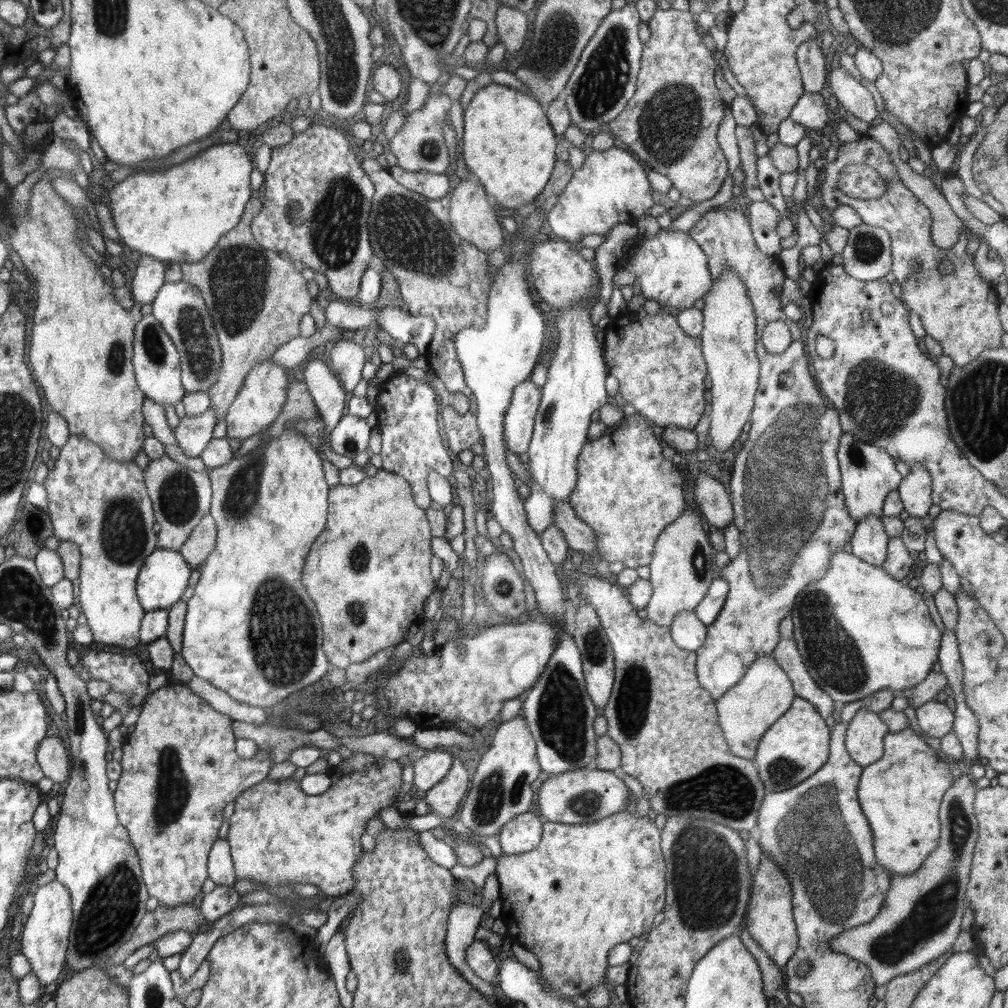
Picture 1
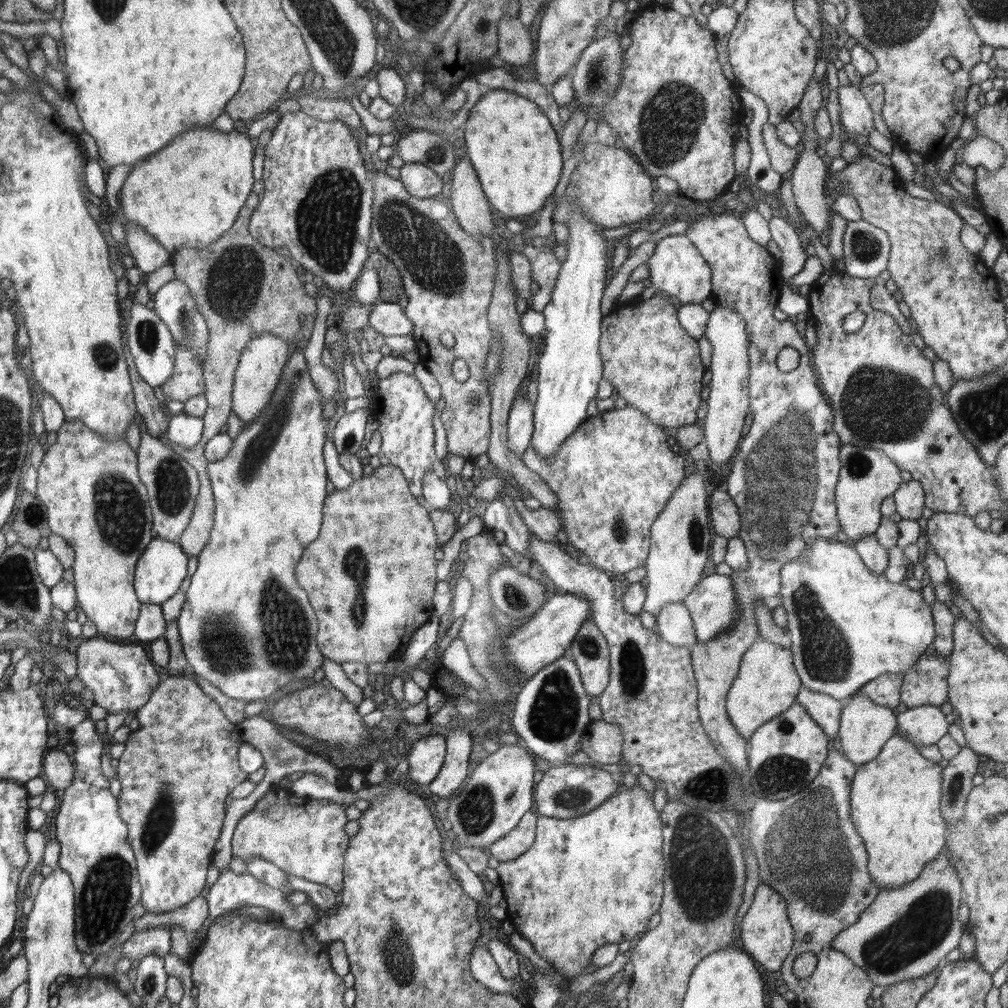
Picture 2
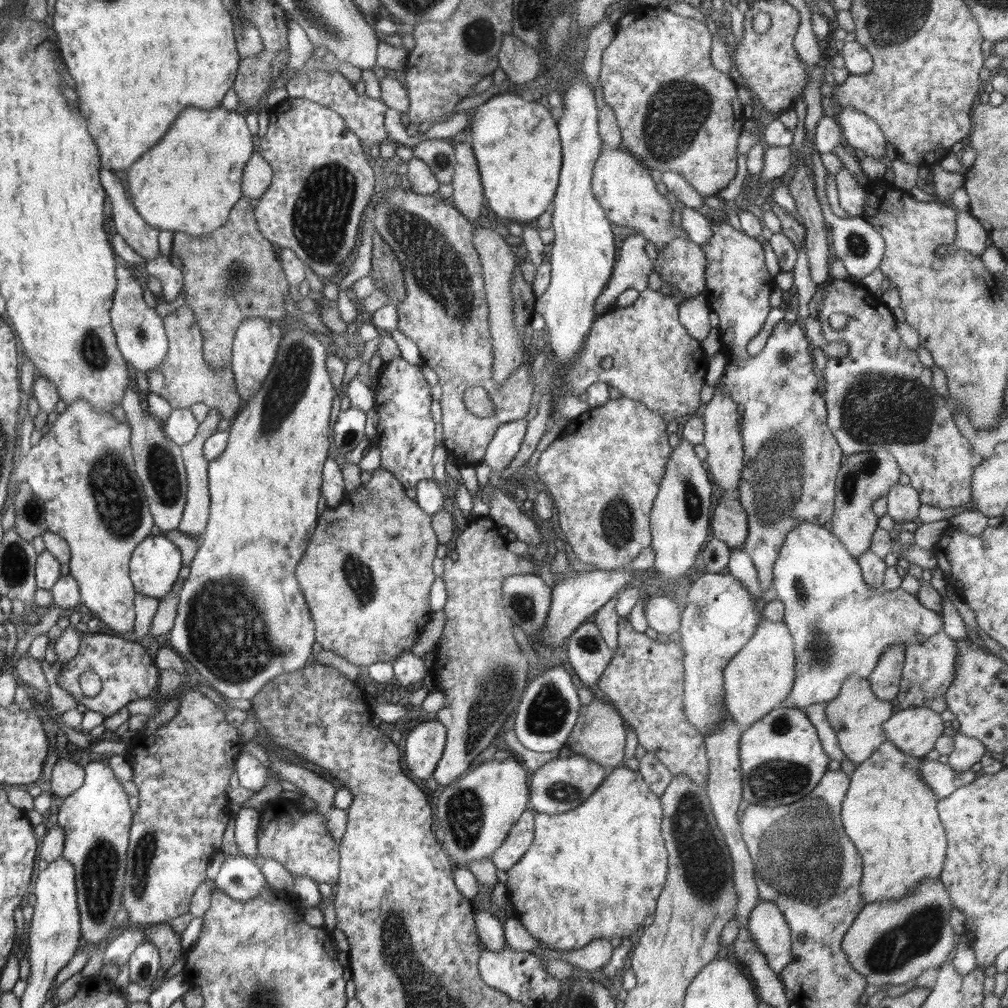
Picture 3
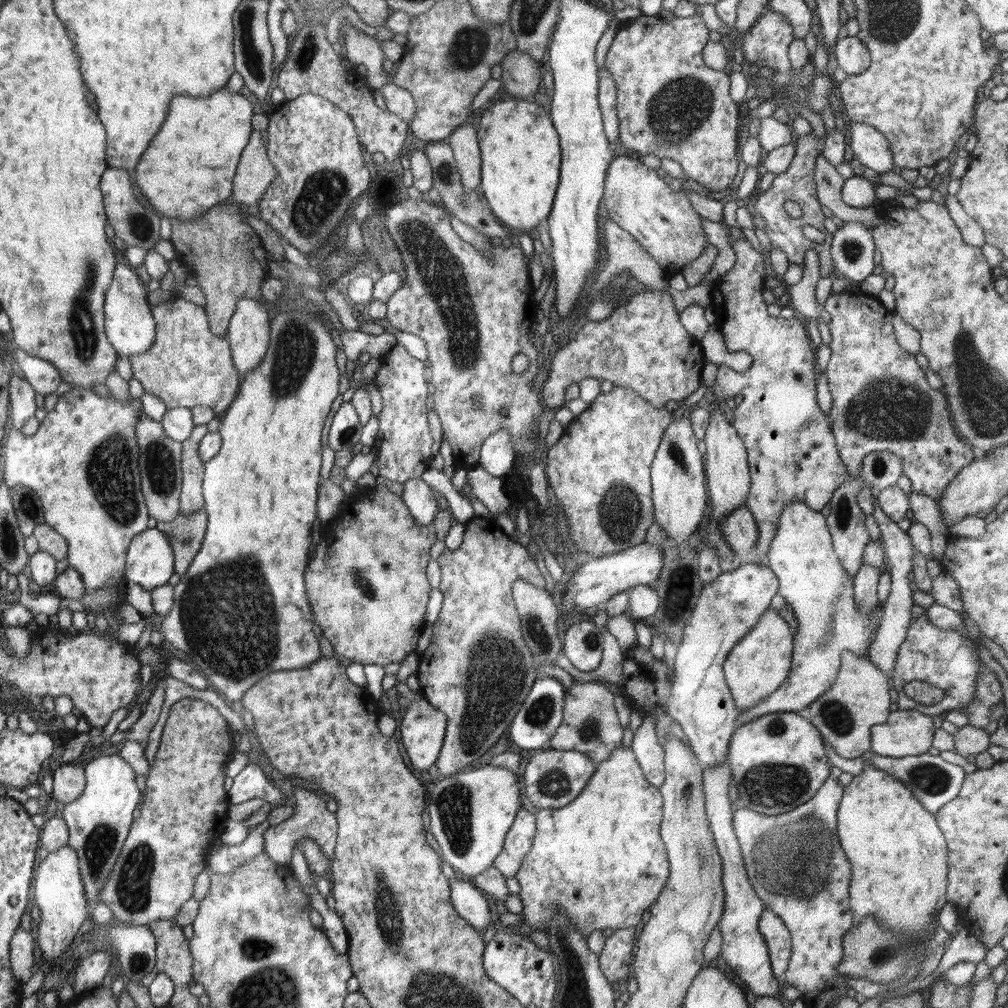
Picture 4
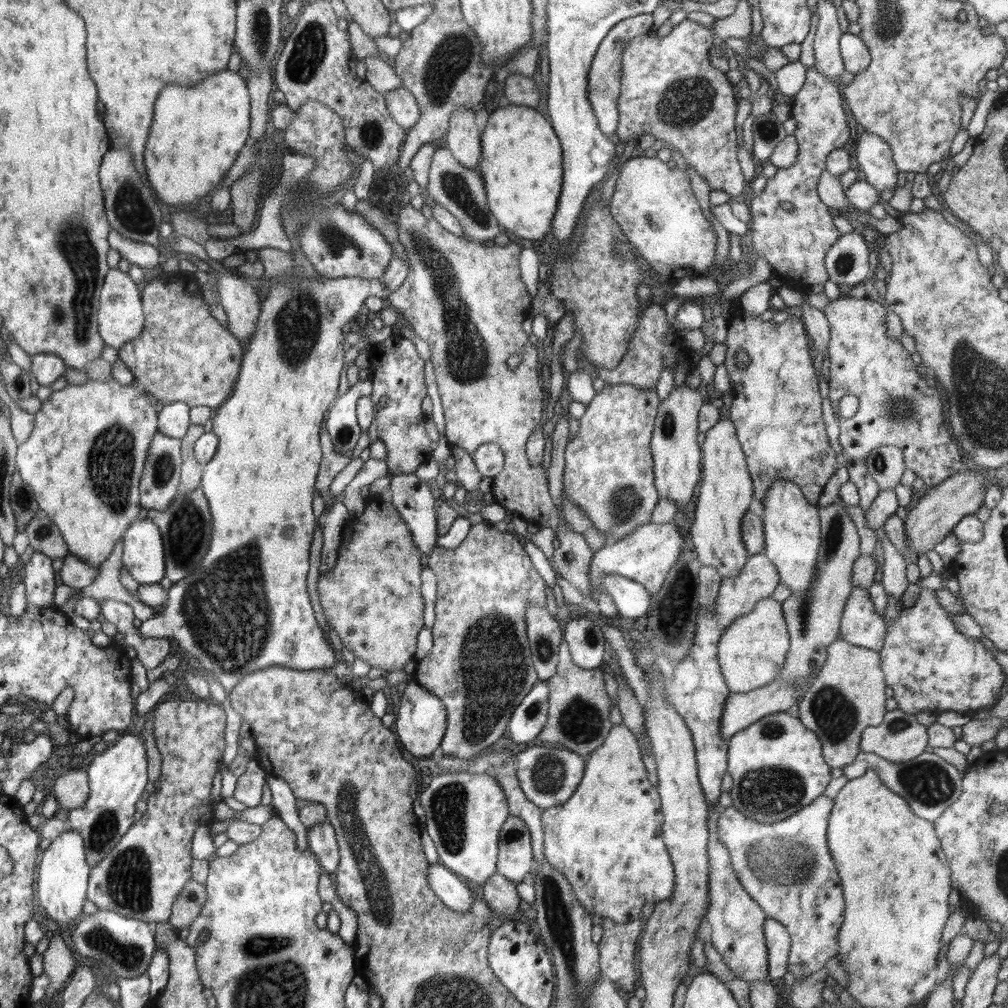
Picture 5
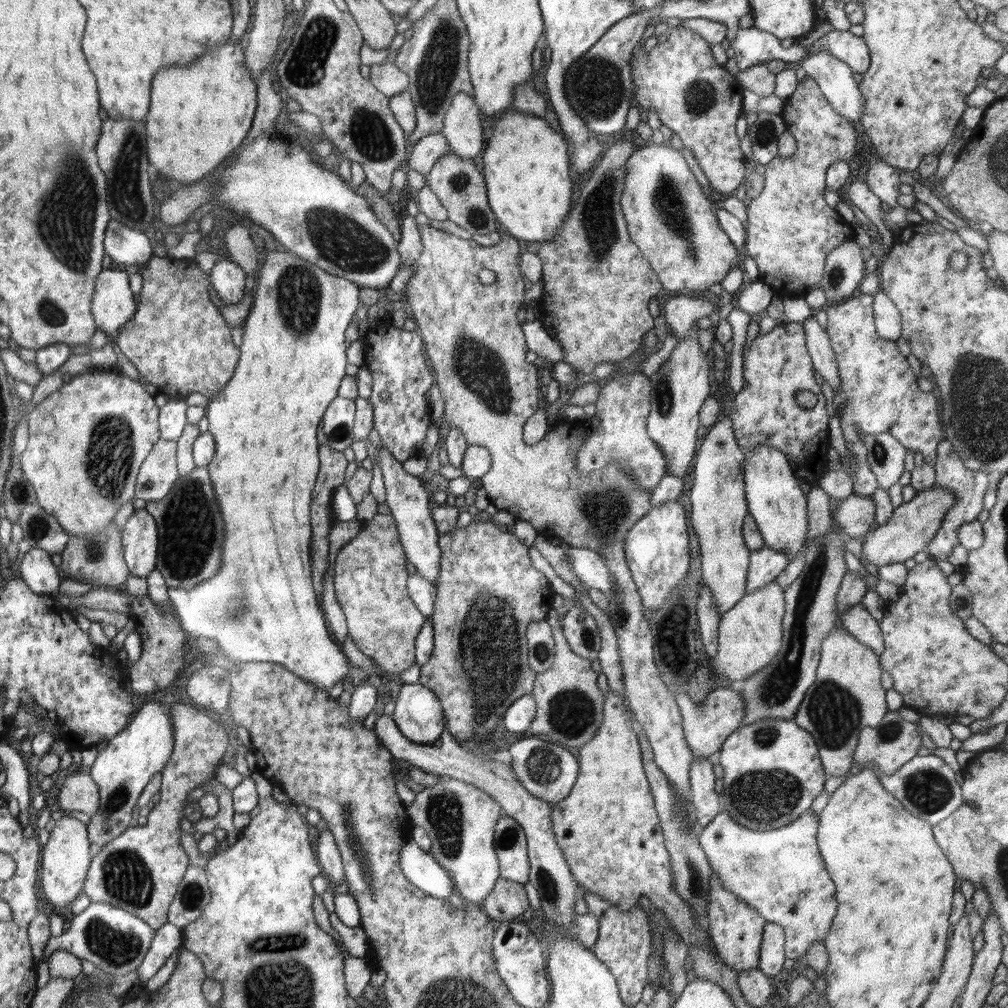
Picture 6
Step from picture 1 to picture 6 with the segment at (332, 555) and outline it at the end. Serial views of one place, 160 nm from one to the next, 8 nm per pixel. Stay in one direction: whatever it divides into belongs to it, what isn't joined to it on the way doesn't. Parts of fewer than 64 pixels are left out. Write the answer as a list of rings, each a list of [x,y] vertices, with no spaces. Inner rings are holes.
[[[376,513],[362,526],[357,538],[338,552],[334,564],[335,598],[347,620],[347,636],[362,654],[392,674],[400,674],[415,664],[415,638],[427,619],[408,596],[407,563],[392,515]]]

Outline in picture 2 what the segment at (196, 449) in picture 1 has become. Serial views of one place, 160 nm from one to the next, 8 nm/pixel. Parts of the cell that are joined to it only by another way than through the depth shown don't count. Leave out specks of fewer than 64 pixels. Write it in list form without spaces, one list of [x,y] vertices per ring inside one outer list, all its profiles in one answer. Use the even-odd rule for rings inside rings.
[[[182,411],[172,415],[171,420],[167,422],[166,438],[172,445],[177,445],[182,450],[188,450],[200,442],[203,432],[203,420]]]

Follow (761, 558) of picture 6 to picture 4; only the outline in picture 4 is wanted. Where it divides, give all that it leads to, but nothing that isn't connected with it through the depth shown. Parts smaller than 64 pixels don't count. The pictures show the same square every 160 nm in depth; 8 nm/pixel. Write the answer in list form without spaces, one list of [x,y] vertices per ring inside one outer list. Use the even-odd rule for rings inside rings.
[[[755,563],[739,565],[736,570],[722,573],[716,580],[701,590],[695,610],[692,611],[683,630],[681,643],[674,654],[673,669],[675,679],[672,683],[671,695],[666,701],[668,714],[682,727],[688,737],[689,745],[696,758],[706,767],[715,767],[726,761],[729,744],[739,722],[739,710],[727,685],[723,665],[728,653],[748,634],[762,614],[769,609],[771,600],[776,596],[779,588],[778,578],[768,564]]]

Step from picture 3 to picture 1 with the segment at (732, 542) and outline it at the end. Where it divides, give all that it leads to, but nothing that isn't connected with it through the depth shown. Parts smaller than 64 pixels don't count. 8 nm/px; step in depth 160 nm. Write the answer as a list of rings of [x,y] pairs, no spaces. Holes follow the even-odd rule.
[[[699,474],[694,482],[694,502],[702,517],[721,531],[734,520],[733,504],[724,485],[708,474]]]

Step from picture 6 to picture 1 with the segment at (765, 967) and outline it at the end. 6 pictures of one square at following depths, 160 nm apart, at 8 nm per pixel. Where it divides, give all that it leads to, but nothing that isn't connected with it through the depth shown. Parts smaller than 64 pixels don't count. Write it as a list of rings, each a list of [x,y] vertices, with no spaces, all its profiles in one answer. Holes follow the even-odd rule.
[[[762,851],[760,864],[751,881],[751,895],[747,908],[747,925],[751,937],[766,951],[779,969],[783,969],[797,949],[799,936],[793,917],[792,887],[774,859]]]

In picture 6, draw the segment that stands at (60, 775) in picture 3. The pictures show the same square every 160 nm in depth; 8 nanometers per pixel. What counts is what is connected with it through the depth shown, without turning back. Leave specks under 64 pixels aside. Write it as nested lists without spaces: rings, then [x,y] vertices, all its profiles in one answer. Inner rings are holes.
[[[88,774],[68,775],[61,789],[57,790],[54,806],[61,810],[78,810],[90,817],[94,816],[100,808],[97,784]]]

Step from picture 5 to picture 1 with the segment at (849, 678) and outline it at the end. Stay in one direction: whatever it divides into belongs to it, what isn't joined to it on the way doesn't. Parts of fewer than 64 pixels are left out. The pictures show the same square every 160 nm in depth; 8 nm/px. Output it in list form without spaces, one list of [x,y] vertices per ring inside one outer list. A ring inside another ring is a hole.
[[[861,708],[846,729],[846,750],[856,764],[868,766],[883,755],[883,738],[888,731],[879,713]]]

